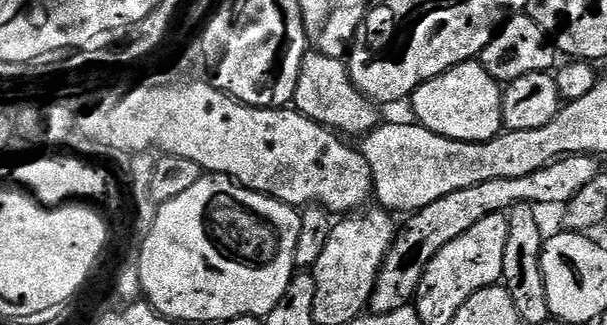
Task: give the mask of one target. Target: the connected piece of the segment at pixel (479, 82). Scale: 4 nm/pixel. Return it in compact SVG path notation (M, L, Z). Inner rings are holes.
M474 58L423 82L413 91L411 105L416 123L443 138L459 142L482 144L501 135L503 118L503 88L484 66Z

